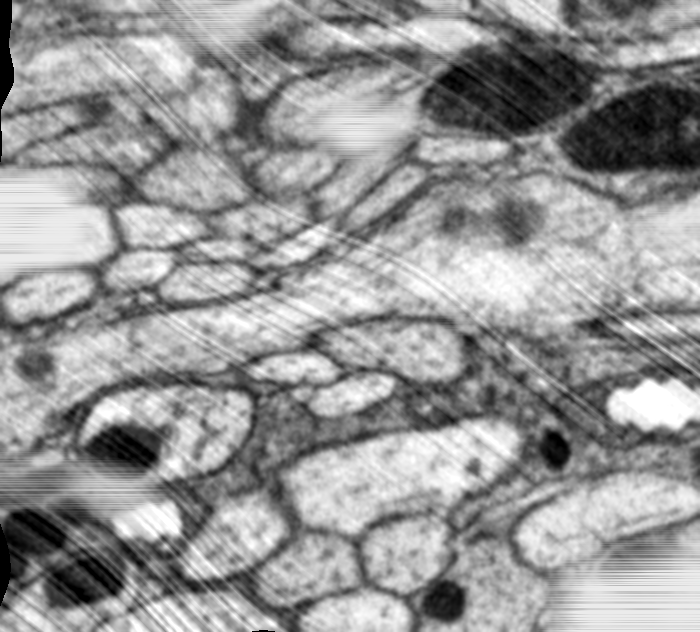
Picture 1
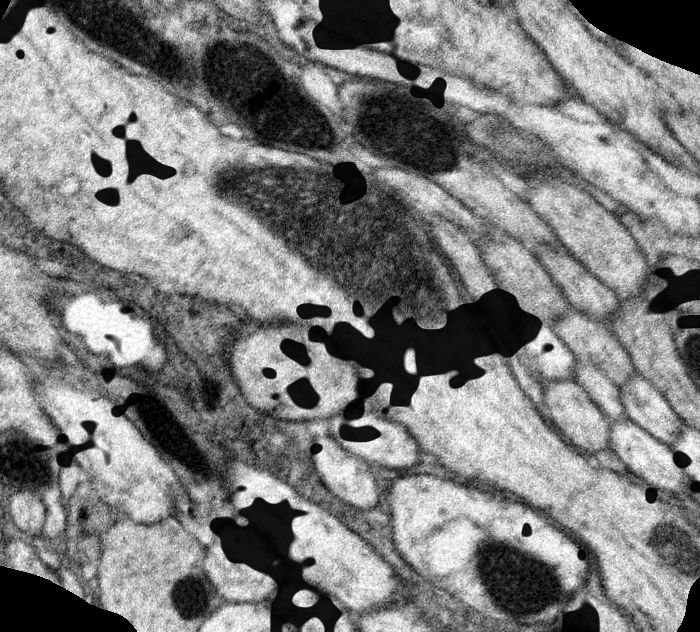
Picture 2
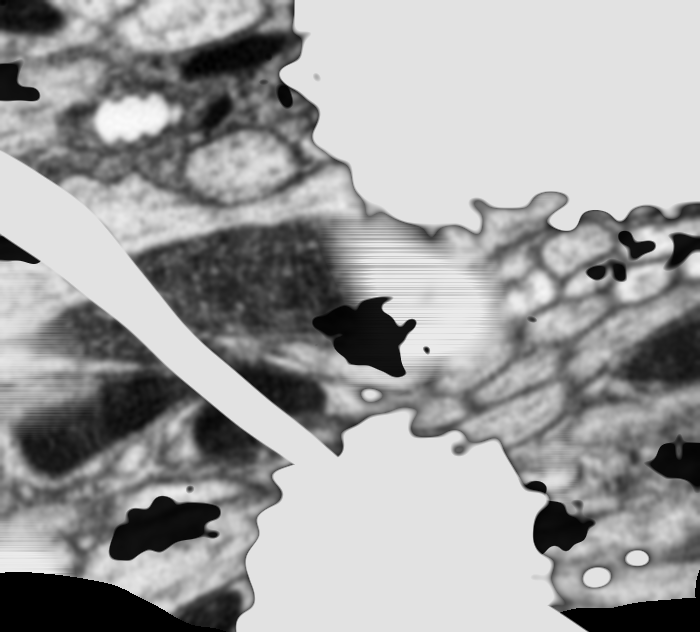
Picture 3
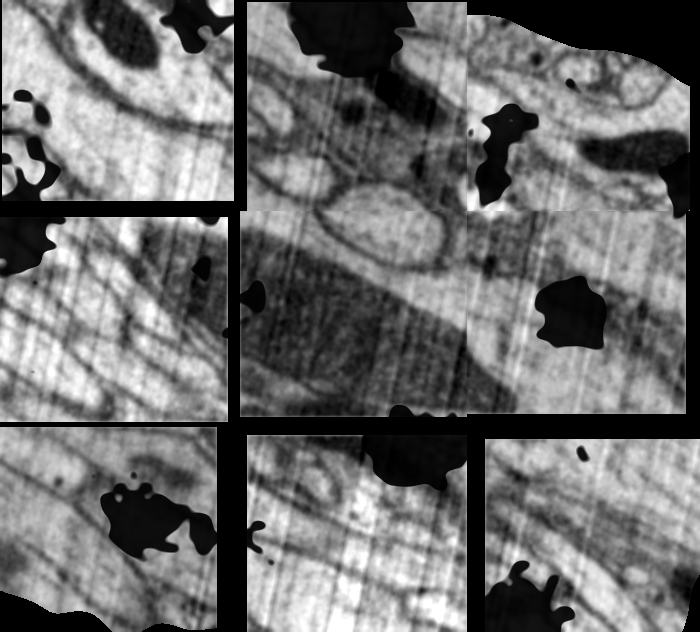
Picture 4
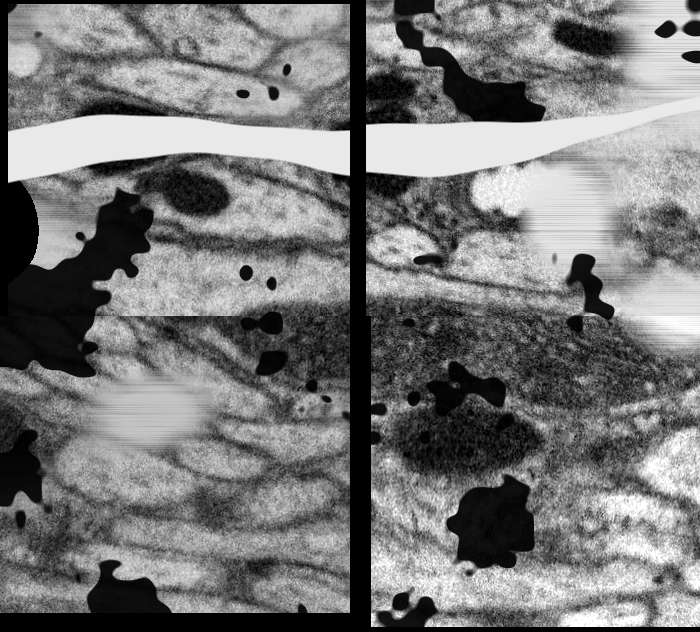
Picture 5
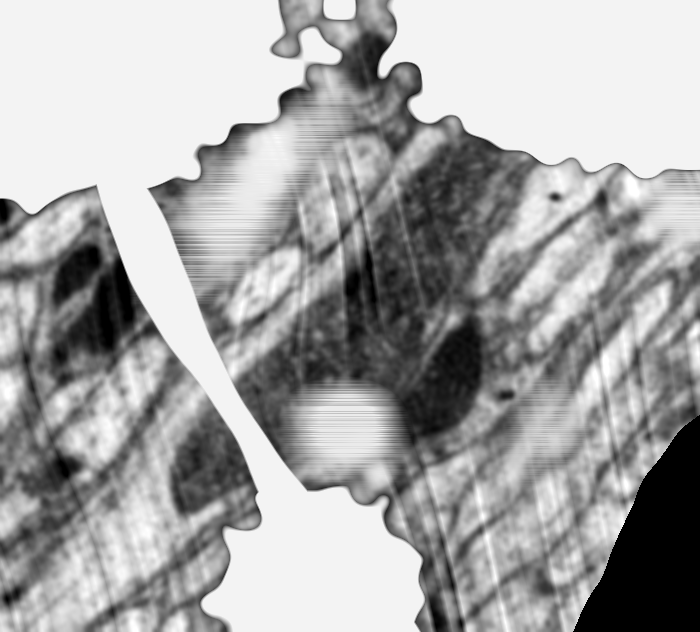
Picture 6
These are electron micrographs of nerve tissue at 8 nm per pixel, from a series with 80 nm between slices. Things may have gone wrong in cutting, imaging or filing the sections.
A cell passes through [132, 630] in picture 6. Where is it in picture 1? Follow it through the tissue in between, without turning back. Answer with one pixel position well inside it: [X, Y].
[194, 282]

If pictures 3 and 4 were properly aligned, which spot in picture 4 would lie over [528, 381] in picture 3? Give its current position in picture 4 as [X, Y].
[46, 321]

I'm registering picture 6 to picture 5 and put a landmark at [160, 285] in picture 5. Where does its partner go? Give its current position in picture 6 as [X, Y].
[116, 541]

